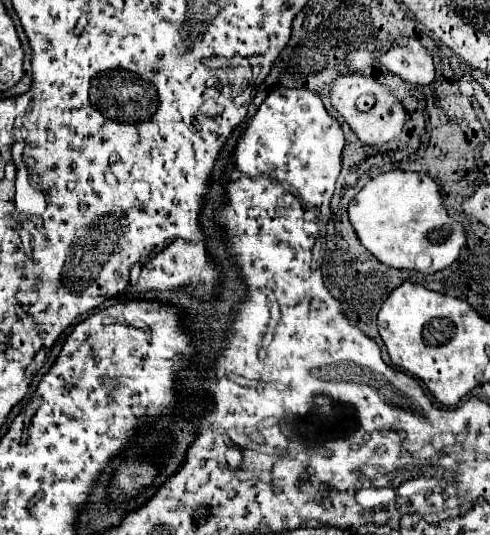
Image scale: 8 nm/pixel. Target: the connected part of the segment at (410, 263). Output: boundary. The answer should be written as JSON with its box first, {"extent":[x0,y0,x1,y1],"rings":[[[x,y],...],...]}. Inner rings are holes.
{"extent":[348,171,466,273],"rings":[[[390,171],[382,173],[374,179],[370,179],[360,193],[350,201],[348,205],[348,219],[360,239],[360,243],[380,261],[394,269],[414,269],[420,273],[436,273],[446,267],[450,267],[458,255],[460,249],[466,243],[464,229],[458,221],[450,219],[444,205],[438,185],[426,175],[426,173],[412,173],[412,171]]]}

